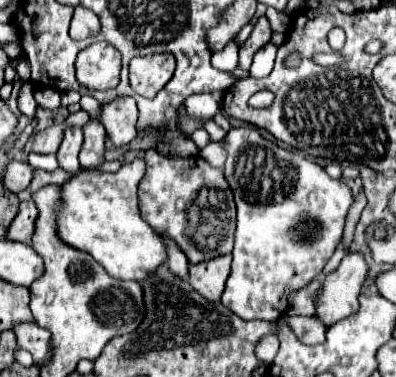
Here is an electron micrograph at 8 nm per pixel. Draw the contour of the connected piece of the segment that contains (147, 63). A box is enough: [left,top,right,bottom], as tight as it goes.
[130,52,176,98]

